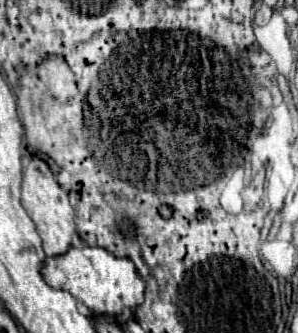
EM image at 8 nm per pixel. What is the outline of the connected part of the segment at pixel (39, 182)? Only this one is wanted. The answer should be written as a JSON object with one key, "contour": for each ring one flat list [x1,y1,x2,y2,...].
{"contour":[[30,159,24,171,24,181,22,181,22,207,34,221,42,243,44,243,44,253,48,257,52,255,62,255,68,251,72,237,74,237,74,209,68,201,68,193,58,185,54,179,48,163,44,159]]}

